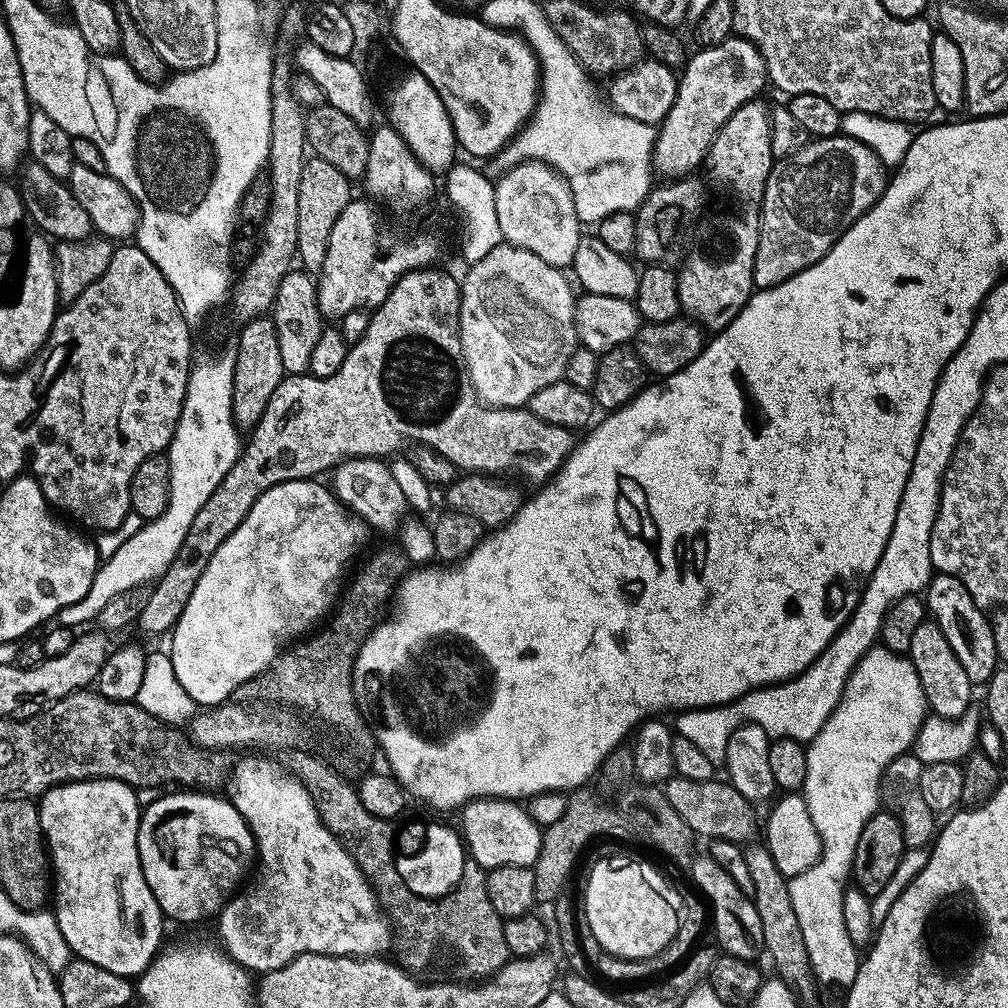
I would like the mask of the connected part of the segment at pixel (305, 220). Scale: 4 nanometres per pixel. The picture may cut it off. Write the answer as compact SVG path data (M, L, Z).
M309 157L302 168L298 190L298 246L297 259L301 267L310 274L319 273L325 261L329 245L330 229L337 222L339 214L353 197L352 182L339 173L333 165L316 157Z

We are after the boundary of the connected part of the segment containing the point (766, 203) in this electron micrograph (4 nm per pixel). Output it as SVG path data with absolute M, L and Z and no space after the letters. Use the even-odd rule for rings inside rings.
M843 134L809 139L789 156L777 159L764 183L762 199L758 204L760 237L758 254L754 258L753 285L757 289L773 288L821 260L834 242L838 242L840 235L858 218L862 218L862 214L866 214L874 202L878 202L889 179L886 165L872 150Z

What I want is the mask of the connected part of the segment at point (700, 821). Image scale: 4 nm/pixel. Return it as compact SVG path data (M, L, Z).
M674 774L665 781L662 789L669 804L688 823L697 837L704 836L706 840L724 839L739 845L749 843L758 824L755 812L757 809L729 781L719 780L713 778L706 782L696 782Z

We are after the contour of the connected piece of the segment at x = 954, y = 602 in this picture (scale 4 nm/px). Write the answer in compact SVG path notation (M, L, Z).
M936 572L928 582L926 589L926 612L936 625L946 634L946 642L958 654L958 662L962 662L962 670L966 670L966 678L974 686L987 685L988 679L994 675L998 667L992 633L992 621L989 613L974 602L970 590L945 572Z

